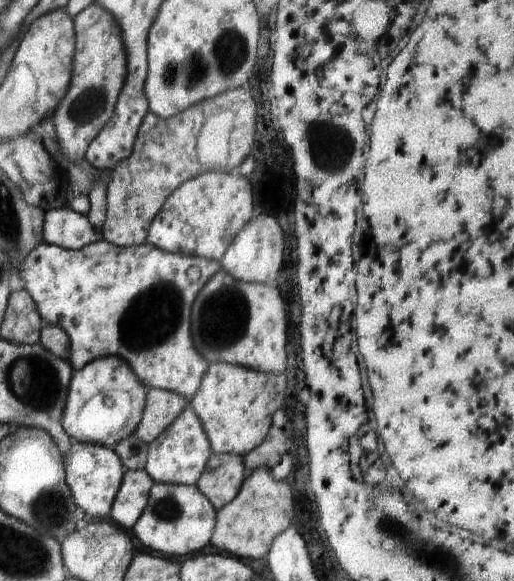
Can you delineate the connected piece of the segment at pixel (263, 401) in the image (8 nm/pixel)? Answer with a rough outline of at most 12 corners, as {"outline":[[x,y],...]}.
{"outline":[[211,362],[189,402],[212,451],[243,457],[285,406],[285,373]]}

